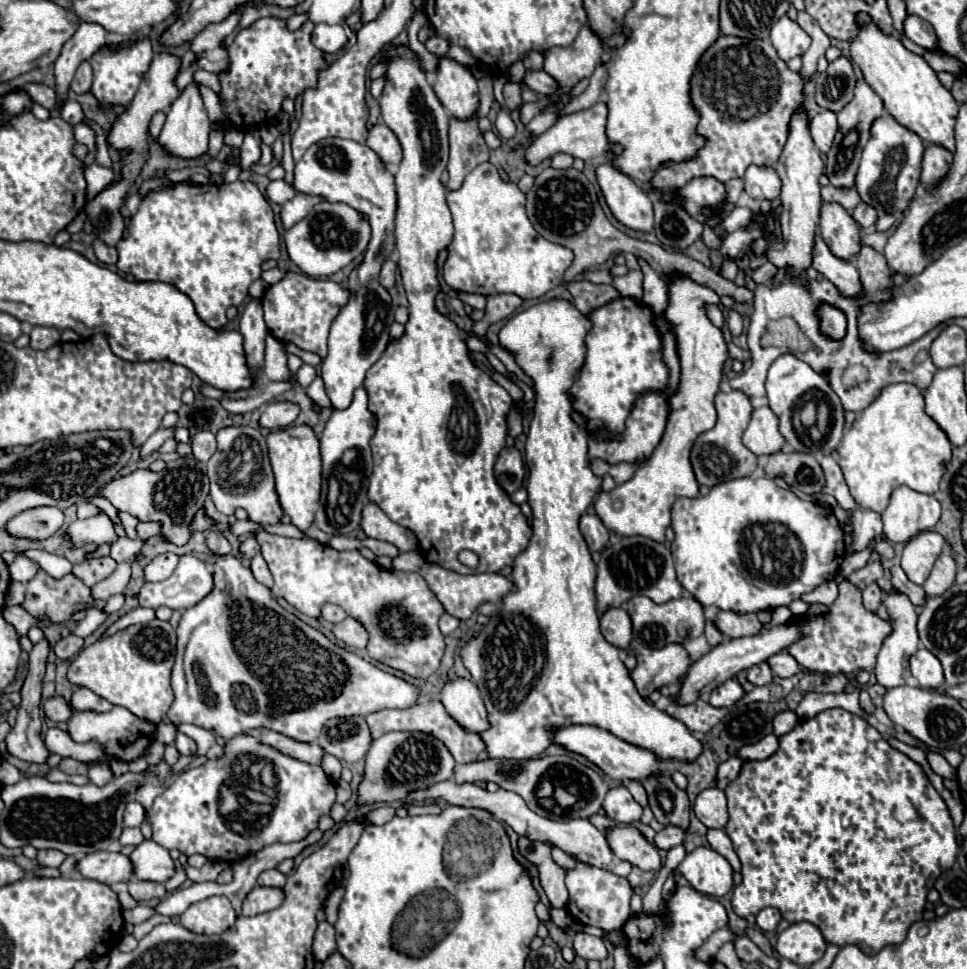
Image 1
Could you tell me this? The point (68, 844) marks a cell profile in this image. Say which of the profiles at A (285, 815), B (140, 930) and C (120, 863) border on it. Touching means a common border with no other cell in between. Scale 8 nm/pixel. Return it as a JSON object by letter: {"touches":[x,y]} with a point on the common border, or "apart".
{"A":{"touches":[155,799]},"B":"apart","C":{"touches":[94,851]}}

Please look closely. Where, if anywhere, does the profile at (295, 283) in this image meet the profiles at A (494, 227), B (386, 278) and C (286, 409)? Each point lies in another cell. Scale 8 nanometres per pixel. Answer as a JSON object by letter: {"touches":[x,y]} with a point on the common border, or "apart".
{"A":"apart","B":"apart","C":"apart"}

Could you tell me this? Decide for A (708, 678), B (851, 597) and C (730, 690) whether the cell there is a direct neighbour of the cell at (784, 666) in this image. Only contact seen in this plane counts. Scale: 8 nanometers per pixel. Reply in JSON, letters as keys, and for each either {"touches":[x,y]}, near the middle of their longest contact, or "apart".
{"A":{"touches":[774,654]},"B":{"touches":[794,659]},"C":"apart"}

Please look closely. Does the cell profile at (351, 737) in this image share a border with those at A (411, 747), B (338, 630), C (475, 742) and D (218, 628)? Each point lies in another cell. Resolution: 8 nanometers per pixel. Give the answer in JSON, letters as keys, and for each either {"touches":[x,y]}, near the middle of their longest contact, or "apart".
{"A":{"touches":[368,750]},"B":"apart","C":{"touches":[368,728]},"D":{"touches":[337,717]}}

